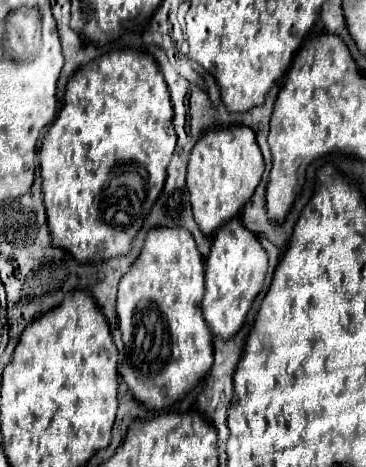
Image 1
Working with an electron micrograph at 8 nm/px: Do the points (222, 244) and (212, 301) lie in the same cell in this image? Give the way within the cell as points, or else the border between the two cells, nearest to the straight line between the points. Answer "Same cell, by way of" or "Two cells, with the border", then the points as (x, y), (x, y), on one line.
Same cell, by way of (213, 259)

